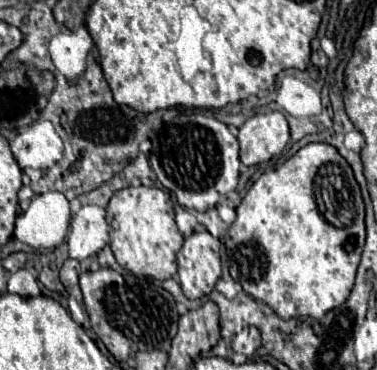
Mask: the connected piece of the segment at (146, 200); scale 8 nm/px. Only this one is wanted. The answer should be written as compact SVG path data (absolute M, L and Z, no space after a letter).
M129 186L119 192L115 192L107 204L107 222L111 226L109 236L111 236L111 250L115 254L115 260L135 276L151 276L157 280L167 280L173 278L177 272L177 252L183 246L183 234L179 232L175 224L175 212L171 204L171 196L165 190L159 188L149 188L149 186Z

